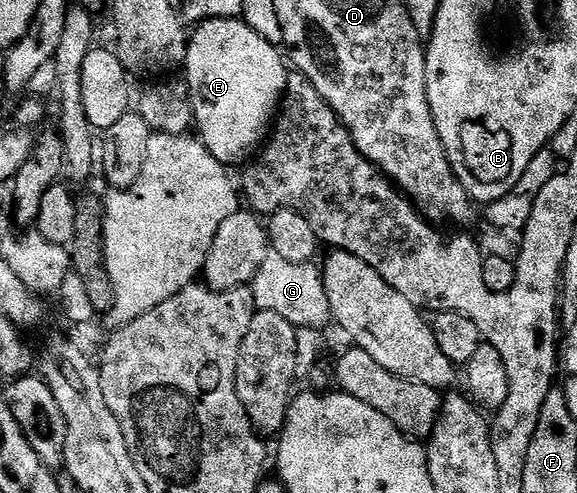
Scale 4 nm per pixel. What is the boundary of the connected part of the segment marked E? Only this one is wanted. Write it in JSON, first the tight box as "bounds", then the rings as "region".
{"bounds":[182,17,289,168],"region":[[[239,17],[206,19],[193,30],[187,39],[188,52],[182,70],[188,73],[186,81],[192,101],[195,133],[210,156],[226,168],[232,168],[235,162],[247,163],[261,149],[280,109],[280,99],[284,96],[284,85],[289,75],[289,71],[284,70],[285,55],[283,58],[277,47],[262,40],[262,36],[258,36],[258,32]]]}

